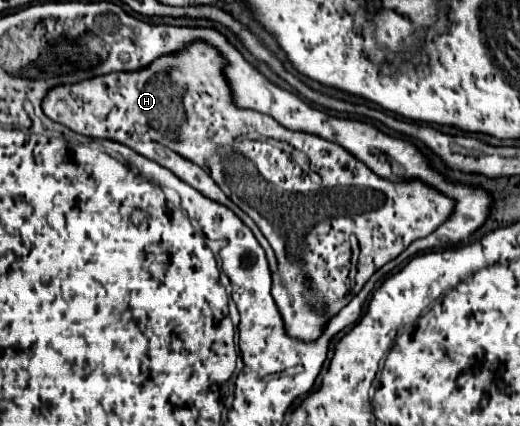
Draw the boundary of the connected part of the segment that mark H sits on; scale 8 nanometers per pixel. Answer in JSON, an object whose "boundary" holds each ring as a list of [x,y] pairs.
{"boundary":[[[193,43],[187,51],[179,55],[167,55],[151,63],[147,69],[135,73],[109,73],[73,85],[53,87],[43,99],[43,111],[49,119],[85,137],[109,139],[117,143],[125,139],[127,145],[127,139],[131,139],[133,133],[143,131],[145,141],[161,143],[177,155],[211,173],[211,179],[219,185],[219,189],[255,221],[255,225],[267,237],[277,255],[285,288],[280,285],[277,261],[269,261],[267,257],[272,274],[271,294],[280,313],[283,309],[281,316],[287,334],[301,341],[315,341],[321,335],[329,317],[337,315],[351,301],[351,297],[365,285],[365,281],[377,269],[381,269],[381,265],[401,255],[415,239],[433,233],[433,229],[437,229],[449,217],[453,201],[441,195],[439,191],[429,189],[421,181],[383,181],[339,145],[307,133],[287,131],[263,113],[235,107],[221,75],[223,67],[225,61],[213,47],[205,43]]]}

